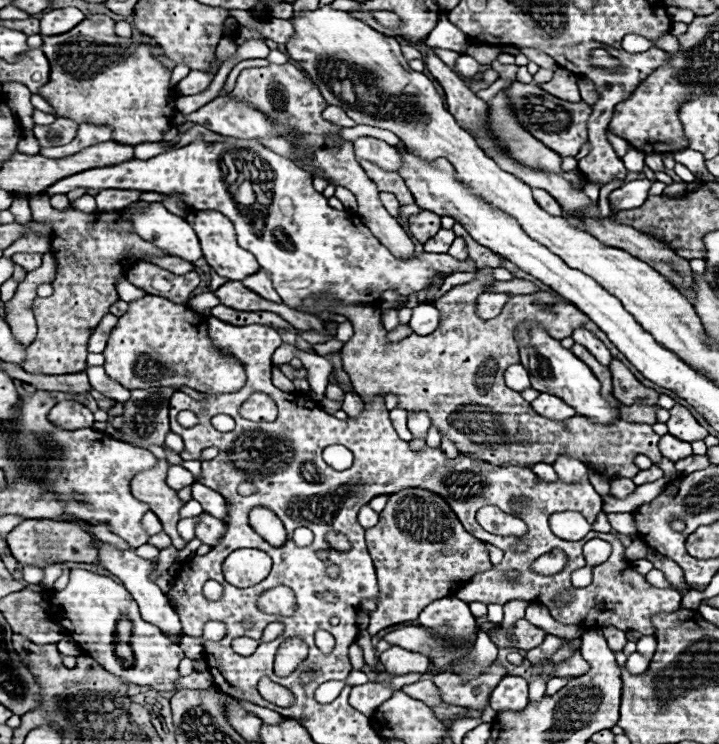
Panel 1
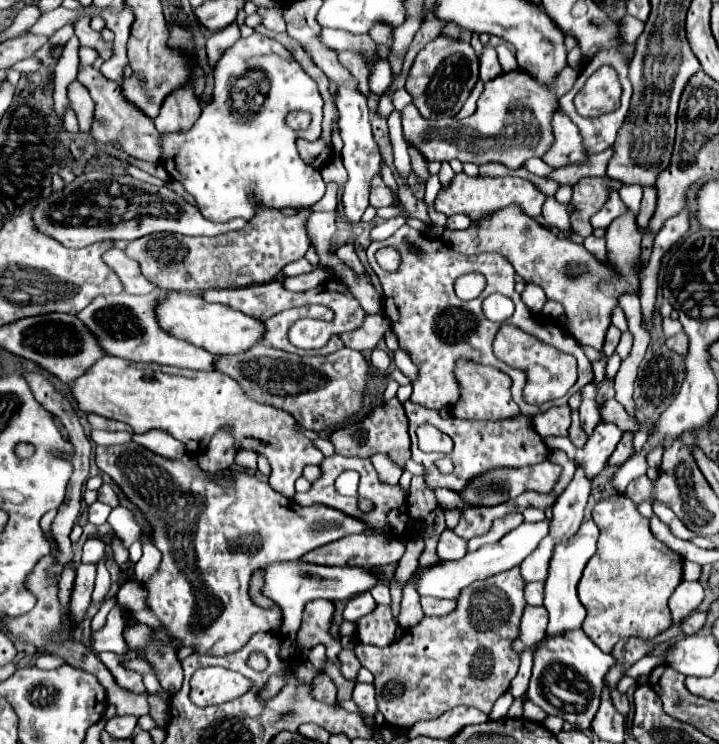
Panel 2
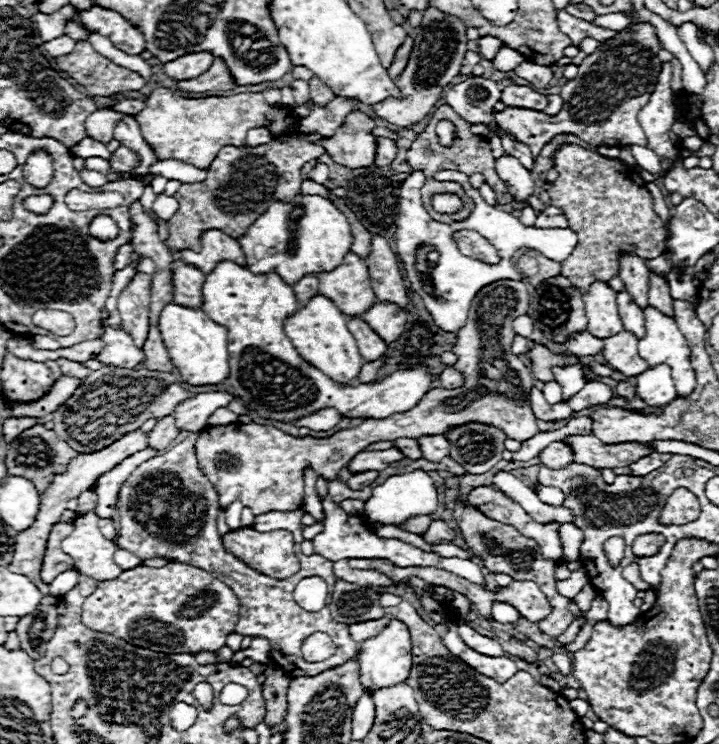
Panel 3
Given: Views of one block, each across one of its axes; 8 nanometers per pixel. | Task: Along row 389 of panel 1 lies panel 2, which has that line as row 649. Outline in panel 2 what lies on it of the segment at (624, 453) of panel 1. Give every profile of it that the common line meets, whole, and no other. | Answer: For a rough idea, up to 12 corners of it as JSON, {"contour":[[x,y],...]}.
{"contour":[[520,566],[354,646],[396,728],[490,714],[520,658]]}

